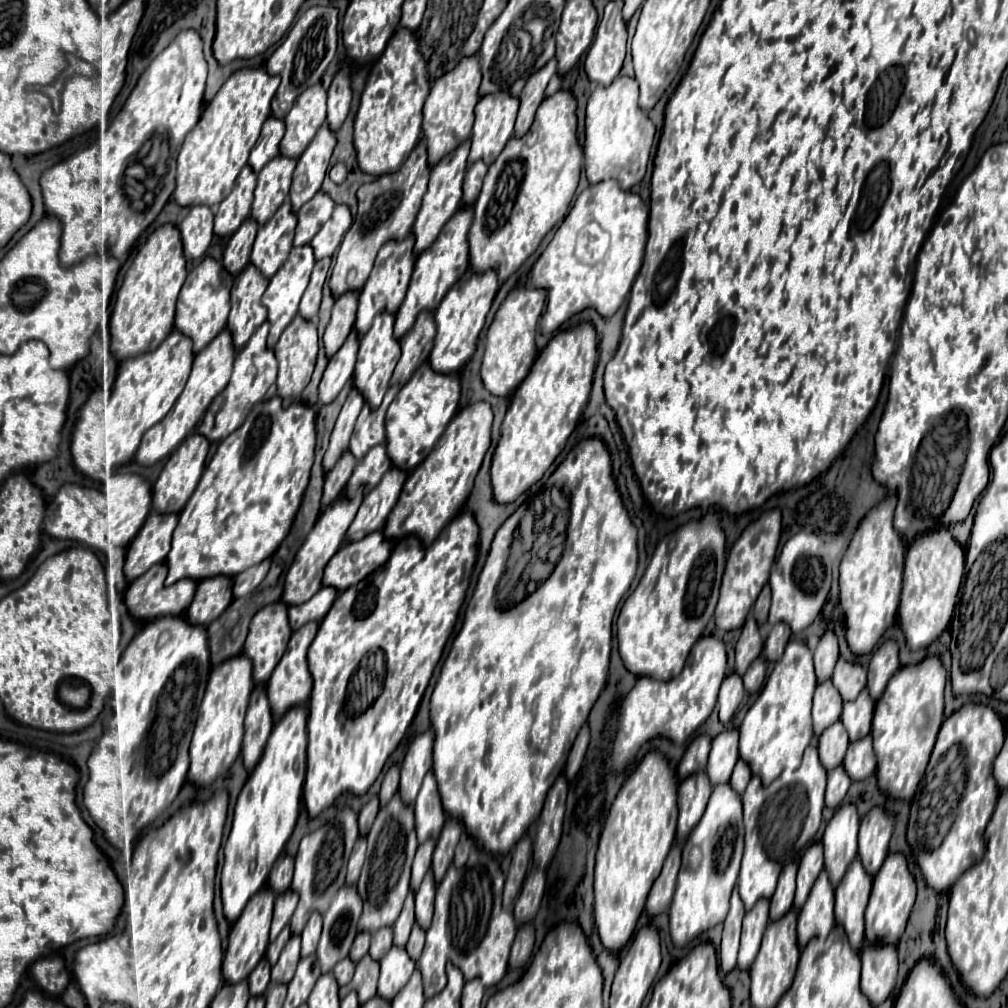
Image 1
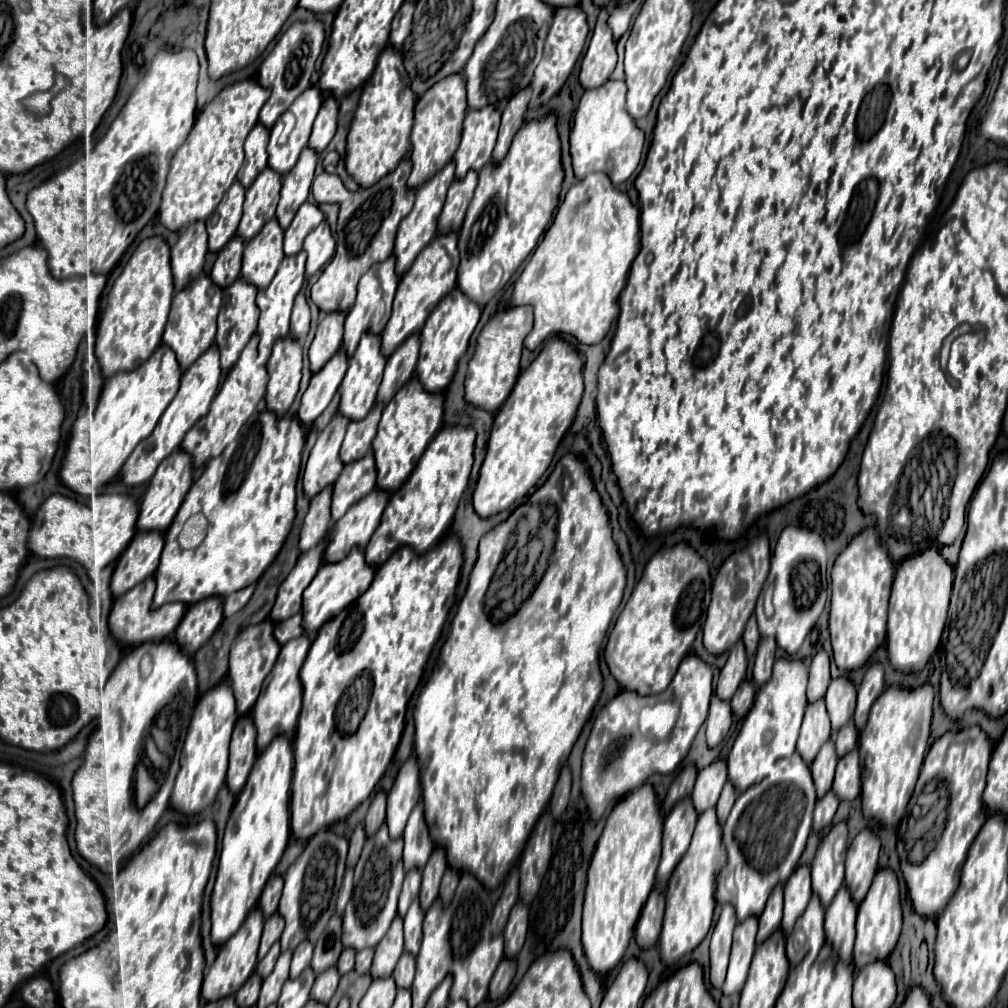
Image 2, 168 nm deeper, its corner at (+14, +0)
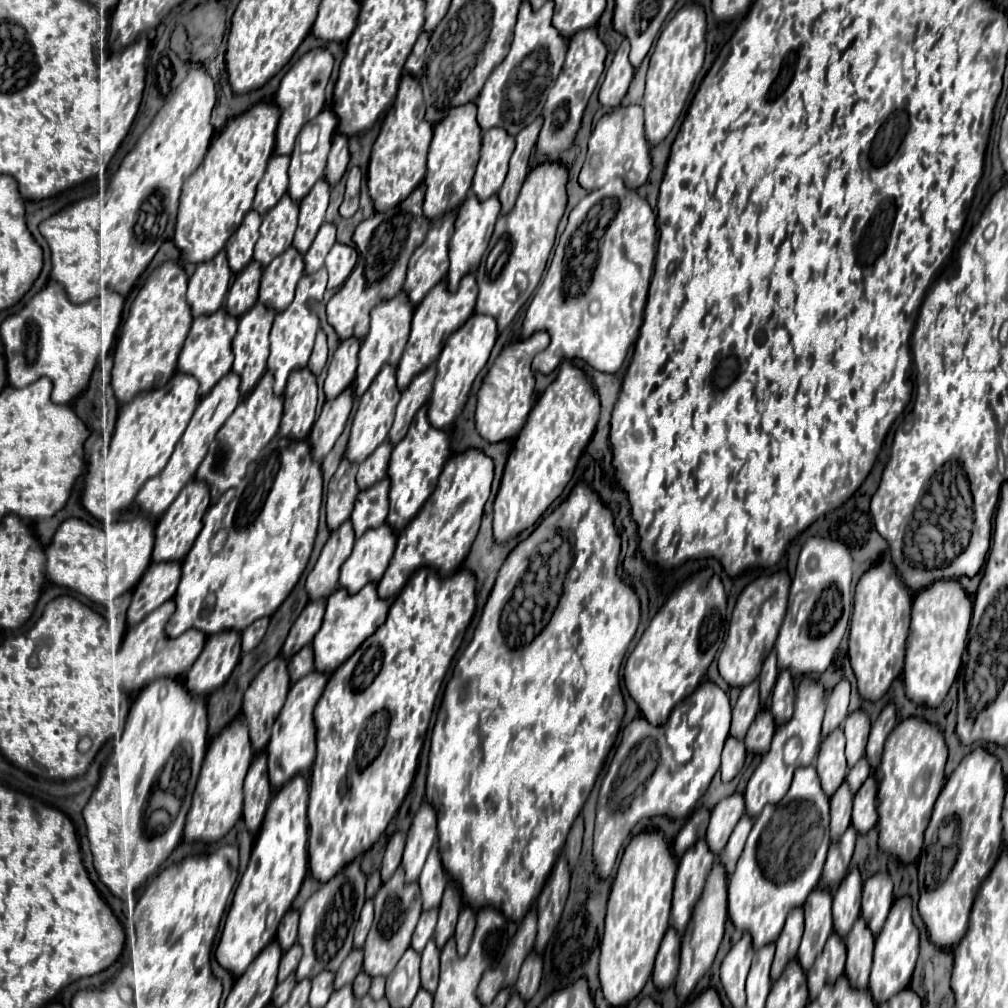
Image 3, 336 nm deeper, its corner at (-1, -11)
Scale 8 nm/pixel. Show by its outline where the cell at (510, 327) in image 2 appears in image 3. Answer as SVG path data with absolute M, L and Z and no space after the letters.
M545 330L533 332L529 338L511 342L507 344L493 366L489 368L481 390L477 394L477 412L475 412L475 422L477 422L477 432L489 440L489 442L499 442L505 438L515 438L519 430L523 428L529 410L533 408L533 386L535 386L535 376L531 370L531 360L535 354L543 352L549 346L549 334Z

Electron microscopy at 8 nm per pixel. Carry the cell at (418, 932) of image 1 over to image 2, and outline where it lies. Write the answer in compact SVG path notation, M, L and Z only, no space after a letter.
M402 953L396 969L394 969L394 981L396 981L396 987L398 989L410 989L412 987L412 981L414 981L414 967L416 961L412 959L410 953Z

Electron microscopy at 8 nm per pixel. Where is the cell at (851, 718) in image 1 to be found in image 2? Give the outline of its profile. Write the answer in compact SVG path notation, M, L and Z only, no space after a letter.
M850 721L846 727L842 727L842 729L838 731L838 739L836 739L838 759L842 759L848 751L856 749L856 743L858 743L858 731L856 731L854 723Z

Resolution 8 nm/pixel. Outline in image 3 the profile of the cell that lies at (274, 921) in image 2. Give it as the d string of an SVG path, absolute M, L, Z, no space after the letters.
M295 942L289 950L283 952L281 956L281 962L279 962L279 980L283 982L283 978L287 978L291 972L295 972L297 964L299 964L299 958L301 958L301 946L299 942Z

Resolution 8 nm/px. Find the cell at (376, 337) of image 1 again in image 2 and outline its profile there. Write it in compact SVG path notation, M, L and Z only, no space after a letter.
M366 333L354 353L354 357L350 359L350 365L348 365L348 371L346 371L346 377L340 385L340 407L338 407L338 413L350 421L360 421L368 415L368 411L374 407L374 399L376 399L376 391L378 391L378 385L380 385L380 379L382 379L382 371L384 371L384 365L386 365L386 357L380 355L380 337L378 335L372 335L372 333Z

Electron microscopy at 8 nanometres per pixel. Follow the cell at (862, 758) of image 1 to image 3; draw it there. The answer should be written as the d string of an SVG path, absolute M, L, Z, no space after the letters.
M869 774L869 778L863 782L863 786L857 790L857 794L853 798L853 820L851 820L851 824L861 834L871 830L877 822L875 794L877 794L877 782L875 782L873 774Z

